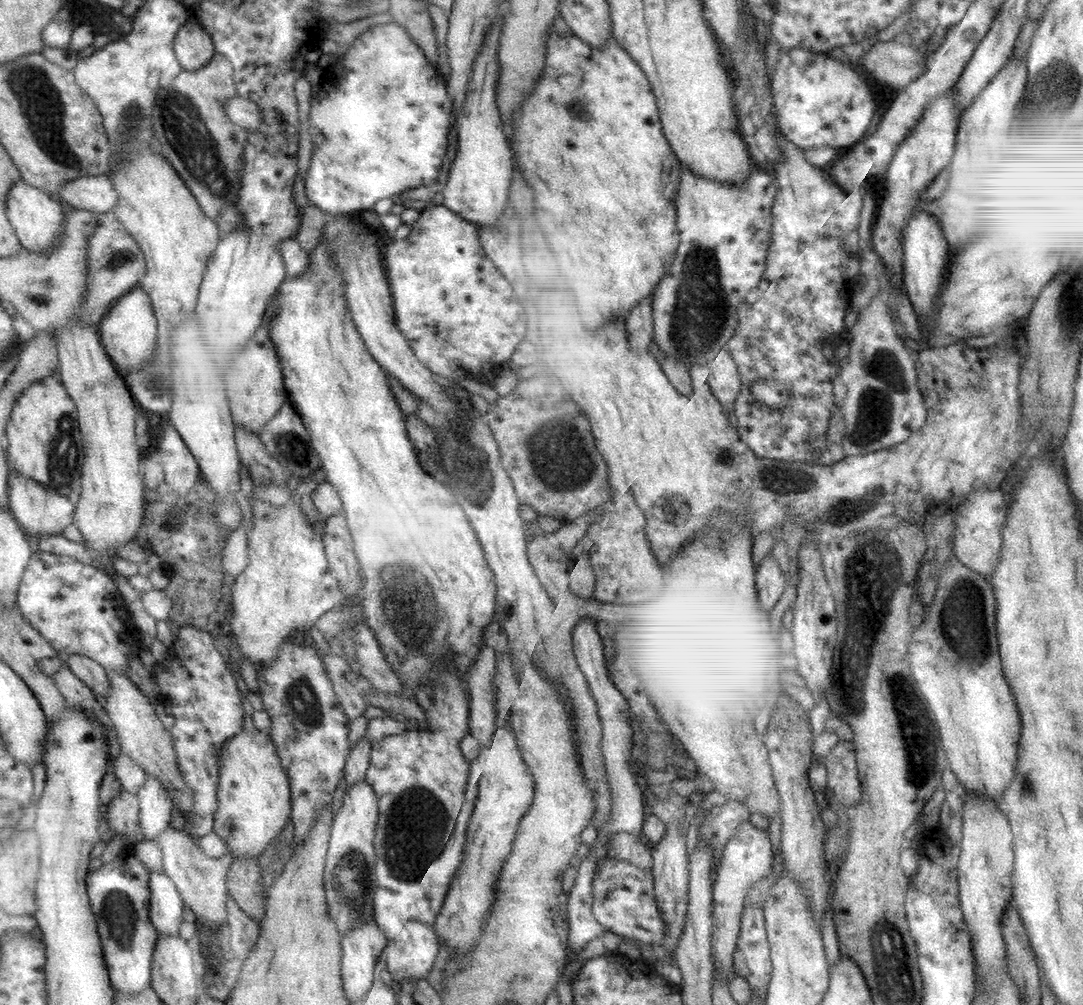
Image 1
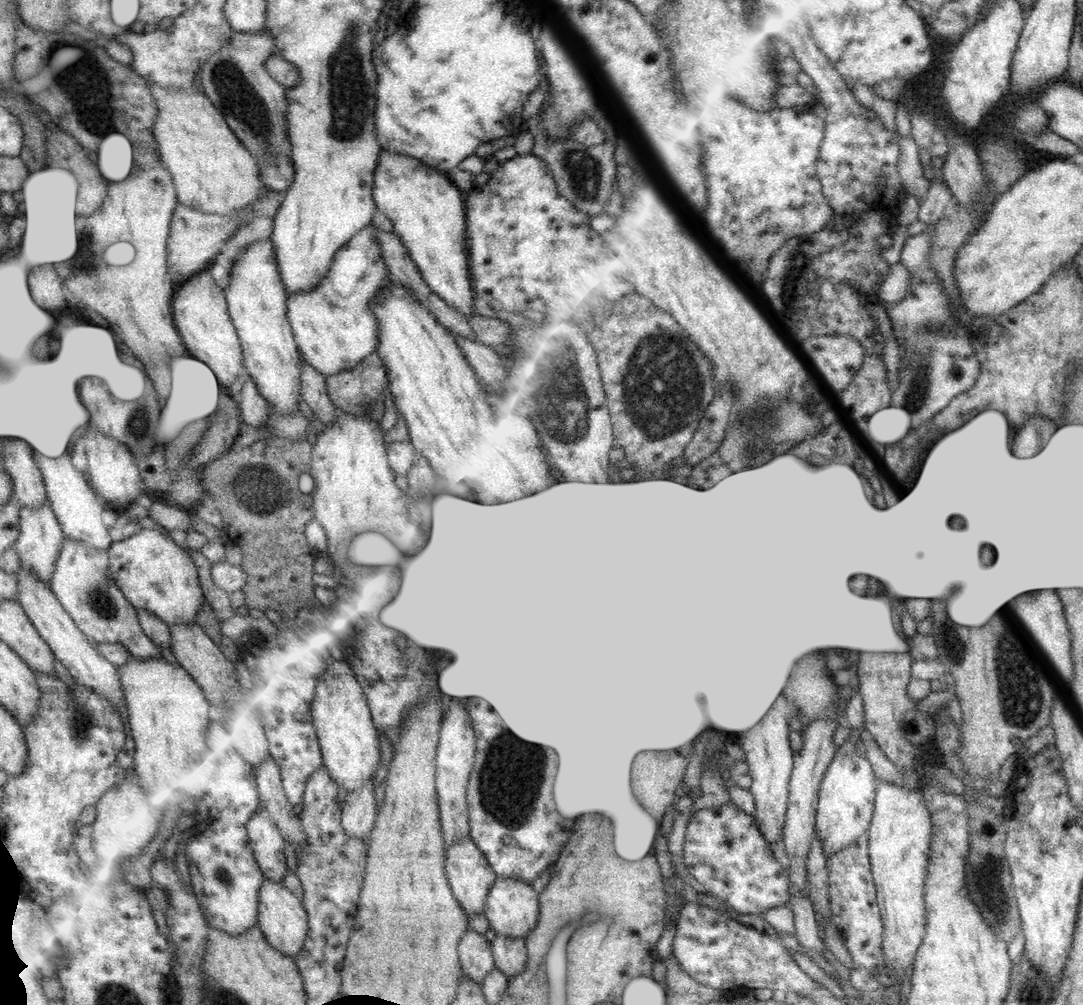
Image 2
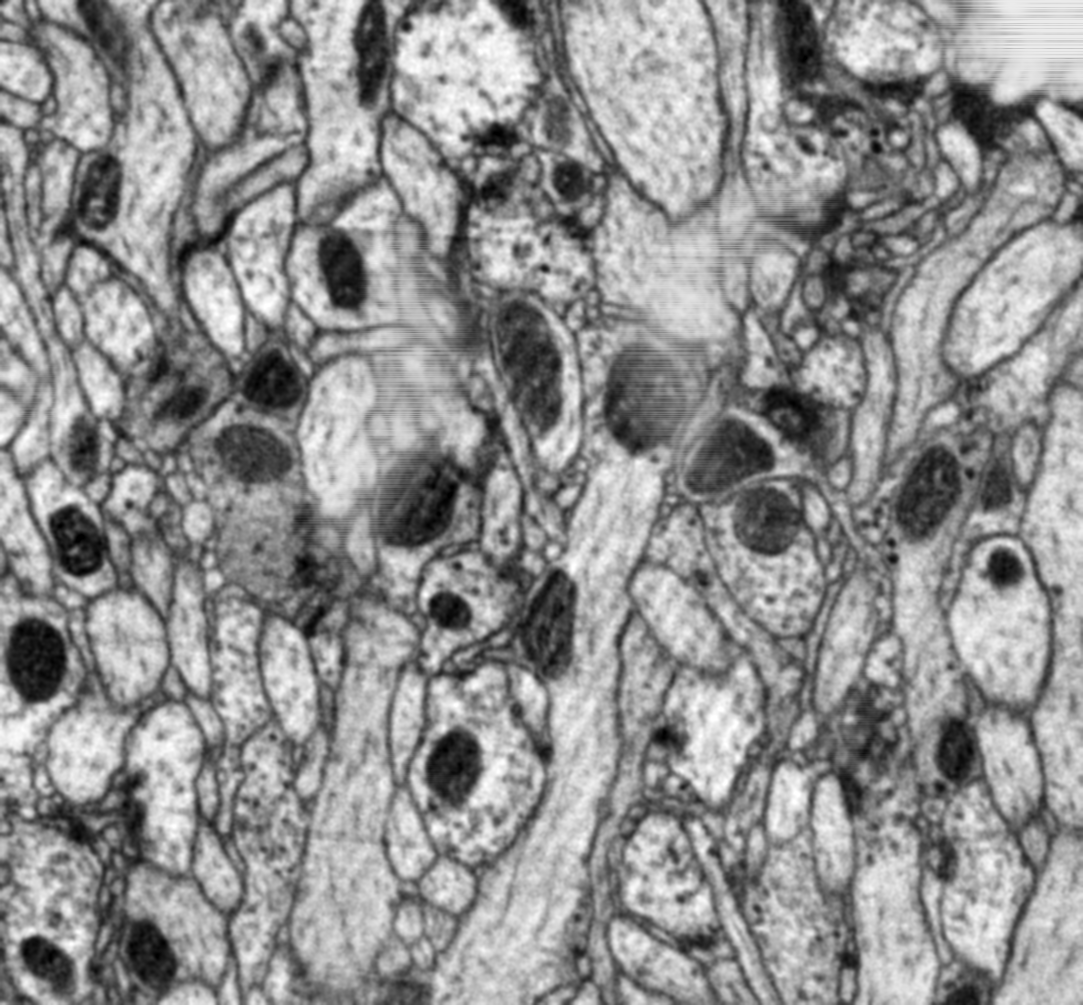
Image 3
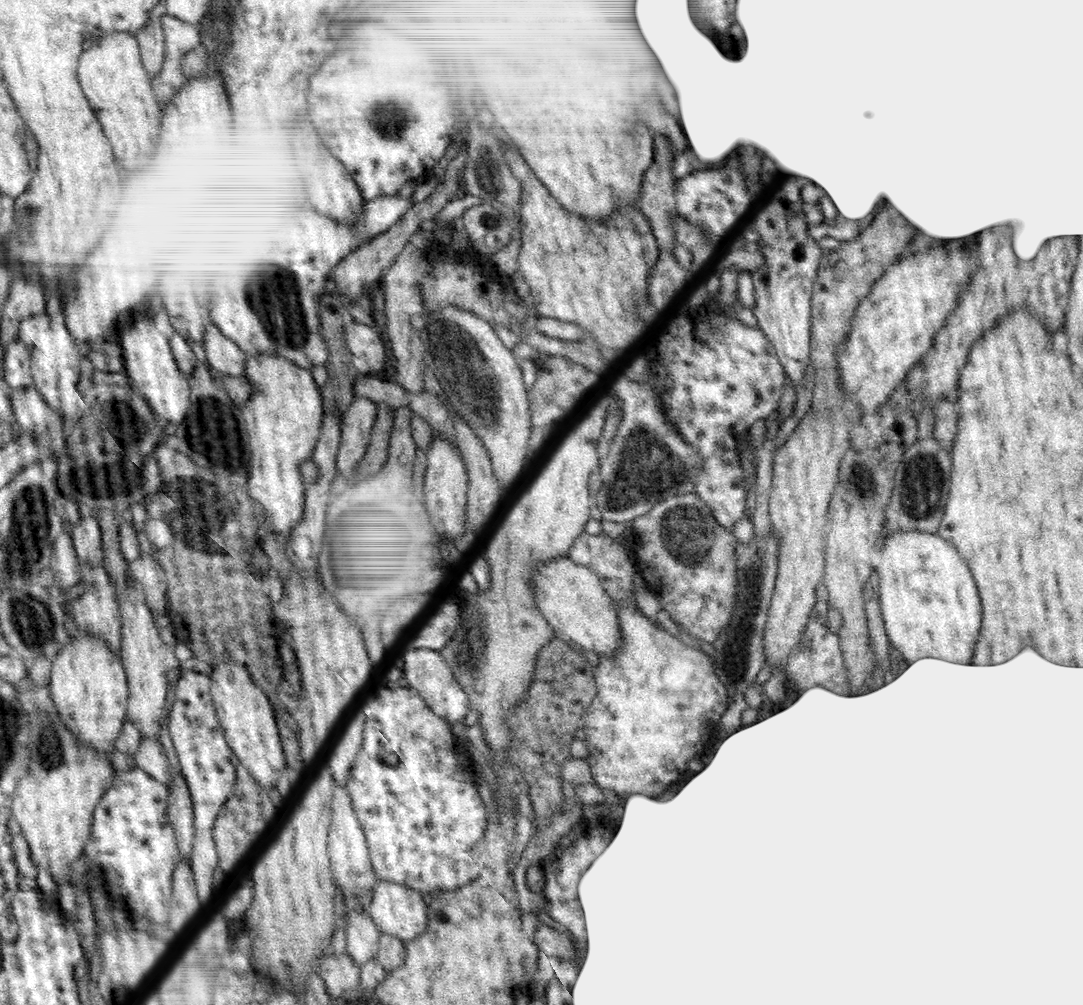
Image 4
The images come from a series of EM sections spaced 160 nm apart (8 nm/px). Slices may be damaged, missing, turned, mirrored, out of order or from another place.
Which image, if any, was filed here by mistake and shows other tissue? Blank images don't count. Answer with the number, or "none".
none

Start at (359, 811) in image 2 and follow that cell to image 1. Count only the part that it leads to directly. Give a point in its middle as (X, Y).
(244, 881)

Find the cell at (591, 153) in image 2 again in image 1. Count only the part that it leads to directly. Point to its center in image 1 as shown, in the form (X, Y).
(502, 244)

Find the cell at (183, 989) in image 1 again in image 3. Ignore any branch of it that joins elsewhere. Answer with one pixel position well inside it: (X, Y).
(221, 884)

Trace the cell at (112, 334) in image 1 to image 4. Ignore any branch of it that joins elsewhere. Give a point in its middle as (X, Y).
(147, 360)

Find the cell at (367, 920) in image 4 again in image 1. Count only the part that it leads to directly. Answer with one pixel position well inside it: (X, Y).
(377, 1003)

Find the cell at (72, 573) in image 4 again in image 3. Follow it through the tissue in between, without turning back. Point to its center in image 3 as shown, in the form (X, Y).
(119, 544)

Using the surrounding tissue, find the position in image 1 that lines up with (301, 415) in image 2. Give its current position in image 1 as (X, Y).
(224, 444)

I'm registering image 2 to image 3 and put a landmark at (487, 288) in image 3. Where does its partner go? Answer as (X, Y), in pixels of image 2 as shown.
(492, 296)

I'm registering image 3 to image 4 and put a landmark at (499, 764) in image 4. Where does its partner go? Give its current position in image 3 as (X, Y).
(571, 745)

